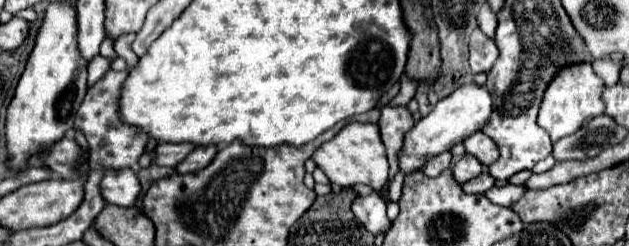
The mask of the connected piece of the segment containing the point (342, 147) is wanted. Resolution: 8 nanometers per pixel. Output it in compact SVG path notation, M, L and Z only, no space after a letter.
M347 123L331 141L325 141L311 157L317 167L325 171L331 183L337 183L341 187L351 187L357 183L369 185L375 191L379 191L387 177L389 177L389 163L385 155L385 147L379 137L377 125L363 125L363 123Z

